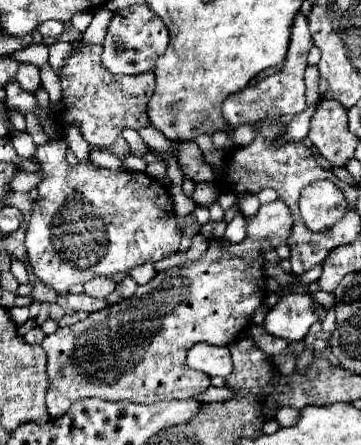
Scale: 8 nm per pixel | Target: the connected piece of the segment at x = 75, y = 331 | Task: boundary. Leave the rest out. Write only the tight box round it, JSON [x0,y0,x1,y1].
[42,202,292,418]

